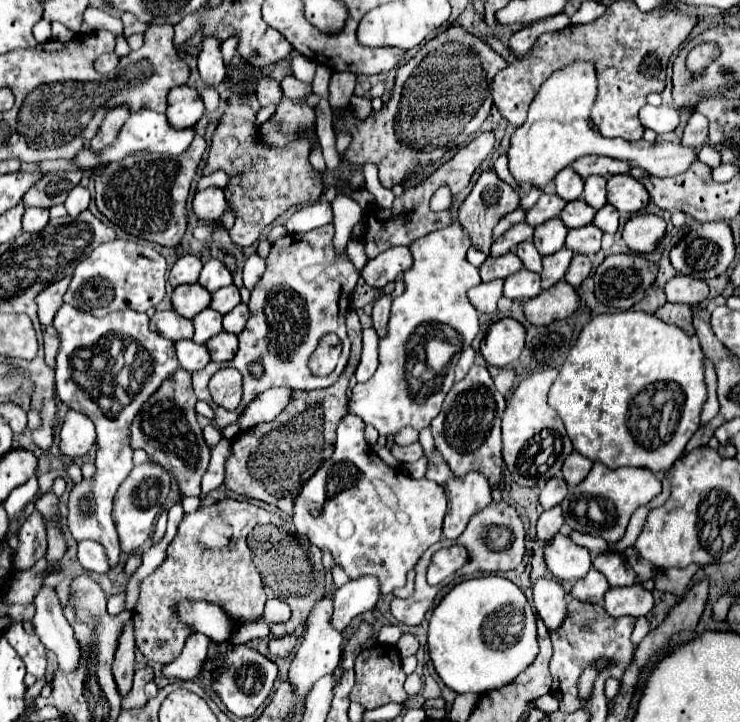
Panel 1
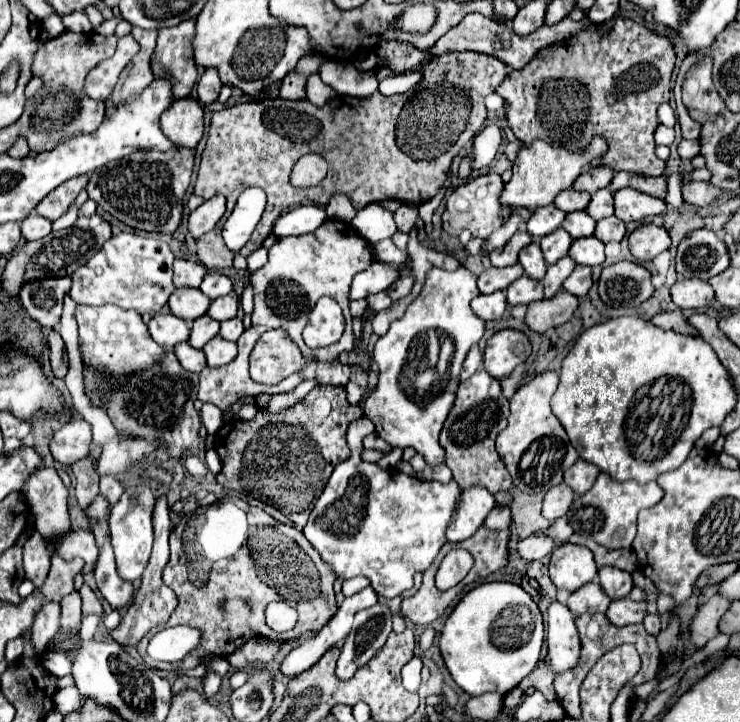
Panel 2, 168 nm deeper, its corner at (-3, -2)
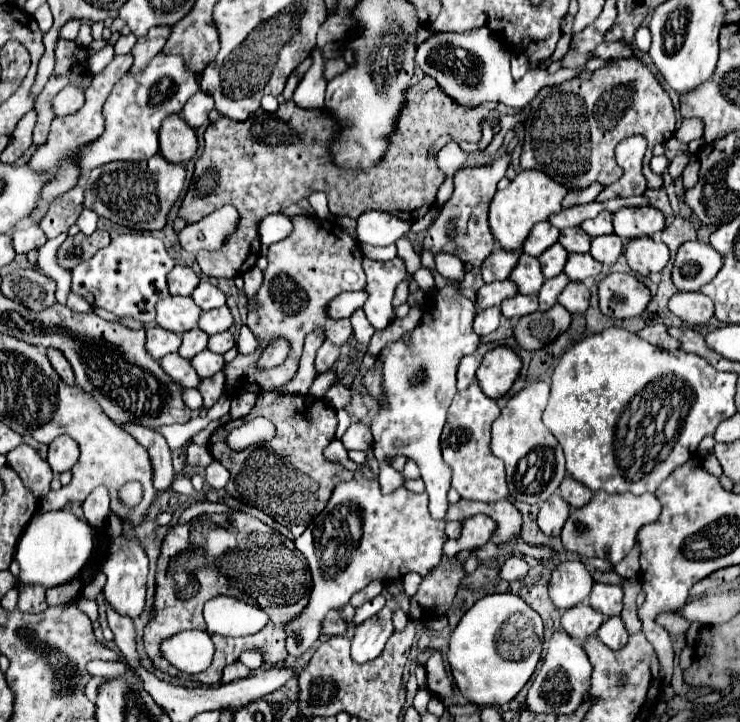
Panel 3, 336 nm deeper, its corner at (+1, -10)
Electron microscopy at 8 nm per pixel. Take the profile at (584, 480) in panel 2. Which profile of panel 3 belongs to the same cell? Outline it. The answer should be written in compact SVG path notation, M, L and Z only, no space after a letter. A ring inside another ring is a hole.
M567 476L567 478L561 482L559 492L561 492L561 498L563 498L565 502L569 502L573 508L585 506L585 504L591 500L591 496L593 496L591 490L587 490L581 482L575 482L571 476Z

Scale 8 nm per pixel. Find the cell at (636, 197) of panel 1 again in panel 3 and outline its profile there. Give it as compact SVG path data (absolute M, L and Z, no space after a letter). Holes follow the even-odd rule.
M651 206L645 208L621 208L613 214L615 234L621 238L651 236L665 228L665 216Z

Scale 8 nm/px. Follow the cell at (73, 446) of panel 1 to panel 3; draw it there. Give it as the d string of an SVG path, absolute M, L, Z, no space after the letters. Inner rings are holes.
M59 436L49 444L49 454L47 454L47 462L51 466L51 470L55 474L67 472L75 466L79 458L79 446L73 438L67 436Z

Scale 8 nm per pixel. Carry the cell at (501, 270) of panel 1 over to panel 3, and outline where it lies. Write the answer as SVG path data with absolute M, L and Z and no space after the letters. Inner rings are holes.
M503 280L503 282L493 282L493 284L485 284L477 290L477 300L475 304L485 310L491 306L499 306L505 298L513 298L517 294L517 288L513 286L511 280Z

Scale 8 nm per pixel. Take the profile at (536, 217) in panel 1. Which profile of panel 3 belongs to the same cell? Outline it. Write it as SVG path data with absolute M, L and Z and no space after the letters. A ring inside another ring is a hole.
M539 222L539 226L533 226L531 238L527 238L527 242L523 244L523 250L531 256L539 256L549 246L553 246L557 238L559 238L559 230L555 230L555 226L551 226L549 222Z

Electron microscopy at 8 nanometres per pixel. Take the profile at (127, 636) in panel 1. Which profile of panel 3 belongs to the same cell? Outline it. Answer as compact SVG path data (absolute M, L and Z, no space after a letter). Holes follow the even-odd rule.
M131 422L121 424L121 428L125 432L129 432L137 442L141 442L141 446L147 448L151 462L153 462L155 488L159 492L165 492L173 482L173 466L171 466L171 450L169 450L163 434L159 434L153 428L147 428L141 424L131 424Z

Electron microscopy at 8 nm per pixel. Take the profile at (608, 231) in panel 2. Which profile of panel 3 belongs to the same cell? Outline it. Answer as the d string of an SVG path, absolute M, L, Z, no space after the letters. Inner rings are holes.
M617 234L599 236L591 240L591 256L601 264L615 264L623 252L623 242Z

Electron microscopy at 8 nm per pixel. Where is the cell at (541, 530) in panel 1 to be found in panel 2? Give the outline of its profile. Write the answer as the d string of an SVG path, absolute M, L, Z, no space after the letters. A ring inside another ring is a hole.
M531 534L529 538L519 542L519 554L527 560L539 560L555 548L555 540L547 534Z

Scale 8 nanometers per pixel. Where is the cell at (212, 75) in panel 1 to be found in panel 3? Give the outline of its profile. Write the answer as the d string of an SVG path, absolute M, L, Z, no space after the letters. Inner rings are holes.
M199 90L199 94L195 94L191 100L187 100L187 104L183 108L183 120L191 128L199 128L199 126L207 124L207 116L211 110L213 110L213 98Z

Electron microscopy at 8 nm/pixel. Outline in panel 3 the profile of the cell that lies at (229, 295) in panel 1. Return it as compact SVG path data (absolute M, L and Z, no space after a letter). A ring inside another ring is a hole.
M221 306L221 308L215 308L211 312L203 312L199 318L199 328L203 332L207 332L209 336L213 336L213 334L229 330L231 322L233 322L231 310L227 306Z

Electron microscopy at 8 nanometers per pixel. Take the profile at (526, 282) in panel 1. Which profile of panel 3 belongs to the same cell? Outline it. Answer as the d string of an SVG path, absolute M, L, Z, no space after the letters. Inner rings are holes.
M517 294L515 298L507 298L507 302L501 304L501 314L505 318L521 318L521 316L527 316L527 314L533 314L537 312L537 296L523 296L523 294Z

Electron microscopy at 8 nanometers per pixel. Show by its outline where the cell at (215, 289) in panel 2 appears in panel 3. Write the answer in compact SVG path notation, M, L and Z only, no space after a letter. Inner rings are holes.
M199 282L199 286L193 290L191 298L201 310L213 310L213 308L221 308L225 304L223 292L217 286L213 286L211 282Z

